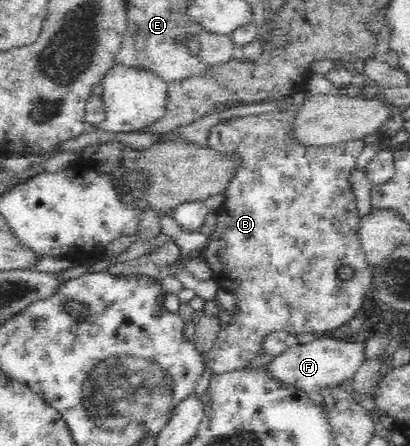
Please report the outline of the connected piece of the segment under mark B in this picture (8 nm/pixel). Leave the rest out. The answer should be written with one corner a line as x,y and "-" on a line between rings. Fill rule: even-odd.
278,110
278,111
272,111
272,112
265,112
262,114
255,114
240,118
233,118
227,121
224,121
223,123
216,124
212,130
210,130
210,135
207,140
207,145
212,146
214,149
217,149
219,152
229,152
229,153
238,153
239,156
242,157
242,161
244,161
244,164
242,164
241,167
238,168
238,172
236,172
236,178
232,180
232,184
230,184
230,188
224,192
224,201
219,206
219,208
216,210
217,213
217,222
214,230
210,232
210,240
208,240
208,246
204,247
201,252
201,256
204,257
204,260
209,264
212,272
211,278
214,279
222,289
226,289
230,292
232,292
236,298
236,304
234,308
234,312
232,315
232,319
230,321
230,324
220,331
220,334
218,334
214,346
206,353
207,357
207,365
210,370
212,370
214,375
217,374
224,374
225,372
232,372
237,368
242,368
246,365
248,360
254,360
254,358
258,358
258,356
261,355
260,350
262,350
262,344
264,343
264,338
269,335
270,332
278,332
278,331
286,331
290,332
292,334
306,334
306,333
313,333
315,335
322,335
324,334
324,330
334,330
334,328
338,328
338,326
342,326
342,324
346,324
350,318
354,318
356,314
358,314
358,310
362,308
362,302
364,302
364,298
366,298
366,292
370,290
370,284
372,284
372,266
367,261
366,255
364,254
364,251
362,250
361,244
359,243
359,238
357,235
357,230
359,227
360,222
360,214
358,213
358,206
356,206
355,203
355,193
351,191
351,185
350,182
348,182
348,179
350,177
350,174
354,168
356,168
356,158
360,156
362,153
365,143
363,140
350,140
347,142
340,142
338,144
326,144
326,145
304,145
302,144
296,137
296,131
294,131
294,117
288,115
286,110
-
340,268
350,268
352,270
352,278
346,278
346,281
344,284
340,284
338,281
338,278
336,278
336,274
338,274
338,270

